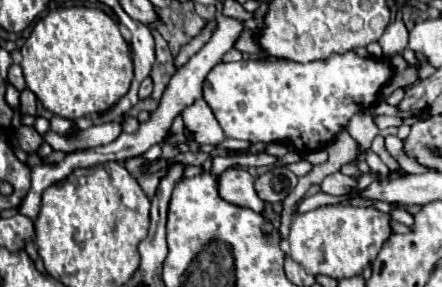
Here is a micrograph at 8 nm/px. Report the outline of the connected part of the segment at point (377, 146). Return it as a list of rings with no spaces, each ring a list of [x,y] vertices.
[[[376,136],[374,140],[372,140],[372,150],[384,160],[384,164],[390,168],[390,170],[398,170],[400,166],[392,160],[392,156],[386,152],[386,148],[384,148],[384,136]]]

